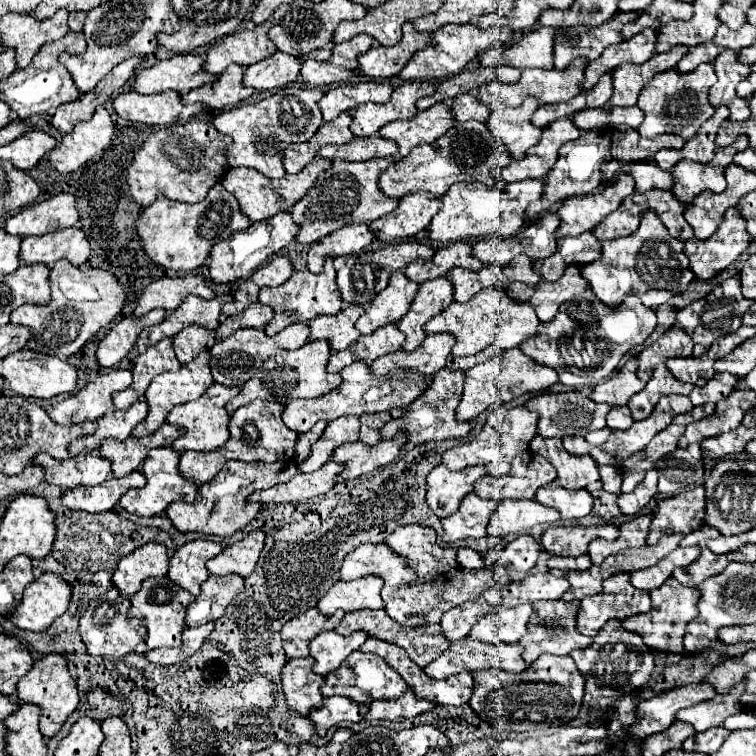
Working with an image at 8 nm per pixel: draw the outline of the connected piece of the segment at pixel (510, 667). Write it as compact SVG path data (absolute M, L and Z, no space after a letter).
M471 639L451 645L443 657L437 657L423 671L435 679L447 679L461 671L477 673L485 669L501 669L507 673L521 673L527 663L521 659L521 645L485 645Z

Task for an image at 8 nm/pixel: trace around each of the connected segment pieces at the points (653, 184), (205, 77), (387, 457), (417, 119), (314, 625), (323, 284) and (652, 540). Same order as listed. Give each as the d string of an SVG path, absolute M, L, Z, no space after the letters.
M653 163L631 165L631 177L635 179L637 193L647 193L651 189L659 189L659 191L671 189L671 173L659 169Z
M189 53L163 59L149 69L141 69L135 77L133 89L141 95L161 93L169 89L185 95L213 81L217 81L217 75L203 71L203 59L199 55Z
M399 433L395 439L381 441L373 447L363 445L361 441L345 443L337 447L333 453L333 461L343 463L343 471L339 473L339 479L343 481L355 479L359 475L371 473L377 467L391 463L399 455L399 449L403 443L405 443L405 433Z
M437 103L427 111L419 111L411 121L391 121L379 129L379 135L391 139L399 147L399 155L405 157L419 143L433 143L453 125L451 113L445 103Z
M315 607L305 611L299 617L289 619L283 627L281 627L281 639L283 639L283 649L287 653L287 659L297 659L297 657L307 657L309 655L309 641L319 635L321 631L327 629L335 629L341 619L343 619L343 611L325 617L321 615Z
M327 257L327 263L321 273L311 273L311 271L295 271L283 285L279 287L263 287L259 293L261 305L269 305L275 313L275 317L265 325L267 335L277 335L291 323L307 323L309 319L317 315L335 315L341 309L339 301L339 289L335 283L335 267L333 259Z
M695 487L691 491L659 501L657 511L653 513L647 545L655 545L661 535L691 533L691 529L699 529L699 525L703 525L703 515L705 487Z

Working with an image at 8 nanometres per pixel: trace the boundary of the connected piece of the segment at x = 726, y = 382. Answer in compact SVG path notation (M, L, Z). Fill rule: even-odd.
M717 373L707 385L695 387L695 389L691 391L689 399L691 399L693 405L703 405L703 403L707 403L707 401L719 403L719 401L723 401L723 399L733 391L735 383L737 383L737 379L731 377L729 373Z

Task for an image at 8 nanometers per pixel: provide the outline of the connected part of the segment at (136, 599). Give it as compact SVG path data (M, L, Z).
M157 577L149 579L141 585L139 593L131 597L131 609L127 617L139 617L143 619L147 627L147 637L149 637L149 649L159 649L159 647L179 647L181 645L181 631L183 631L183 619L185 619L185 609L189 603L193 603L195 597L187 593L185 589L179 589L169 577Z

